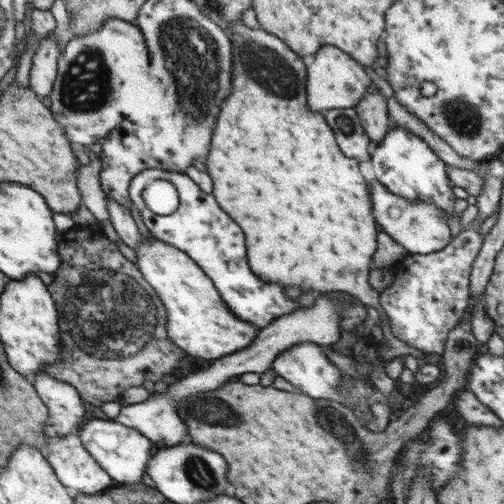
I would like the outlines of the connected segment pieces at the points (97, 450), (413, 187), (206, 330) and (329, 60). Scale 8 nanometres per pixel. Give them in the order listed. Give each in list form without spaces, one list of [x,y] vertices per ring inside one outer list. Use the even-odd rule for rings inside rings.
[[[88,417],[87,421],[80,426],[76,433],[82,438],[84,446],[87,446],[88,453],[96,458],[96,461],[108,475],[120,485],[142,484],[144,474],[148,474],[147,466],[154,458],[156,448],[146,436],[142,436],[138,430],[128,428],[115,420],[102,420]]]
[[[392,123],[384,138],[371,149],[374,178],[377,178],[392,194],[409,201],[435,204],[434,208],[452,214],[456,196],[447,175],[447,164],[424,142],[423,138]]]
[[[142,236],[135,250],[137,263],[148,284],[155,288],[167,314],[167,335],[192,359],[206,364],[244,350],[258,338],[260,328],[235,316],[222,300],[211,277],[175,245]]]
[[[324,46],[308,64],[307,101],[312,112],[325,112],[335,108],[354,108],[364,96],[368,87],[374,85],[362,65],[352,60],[348,54],[340,52],[340,48]]]

